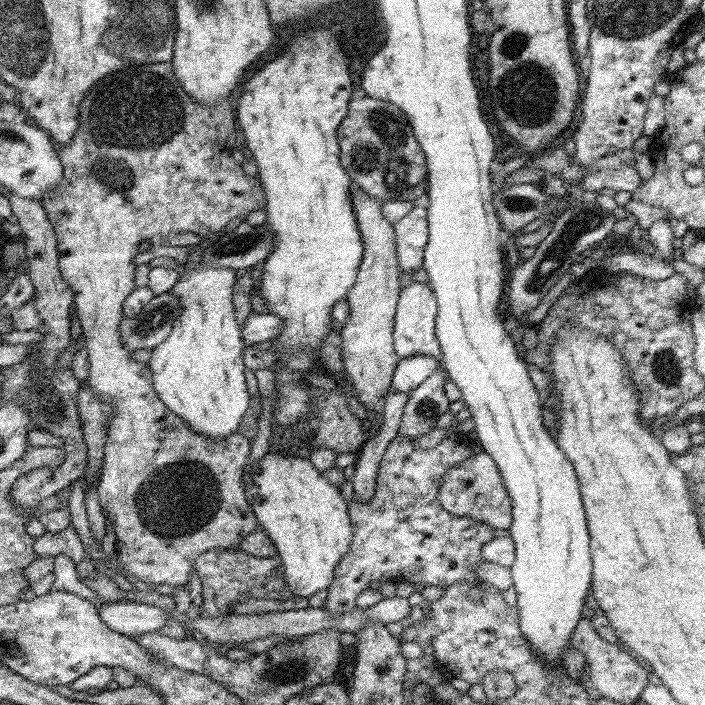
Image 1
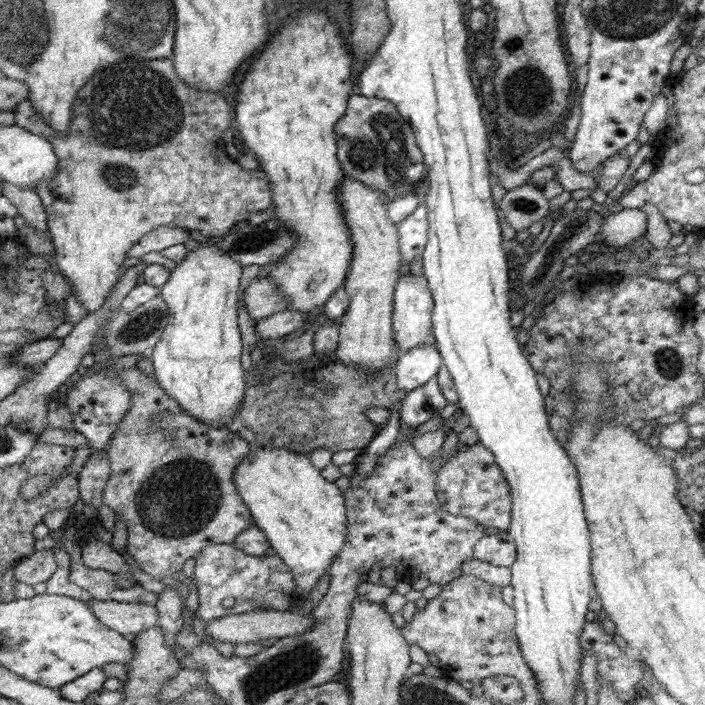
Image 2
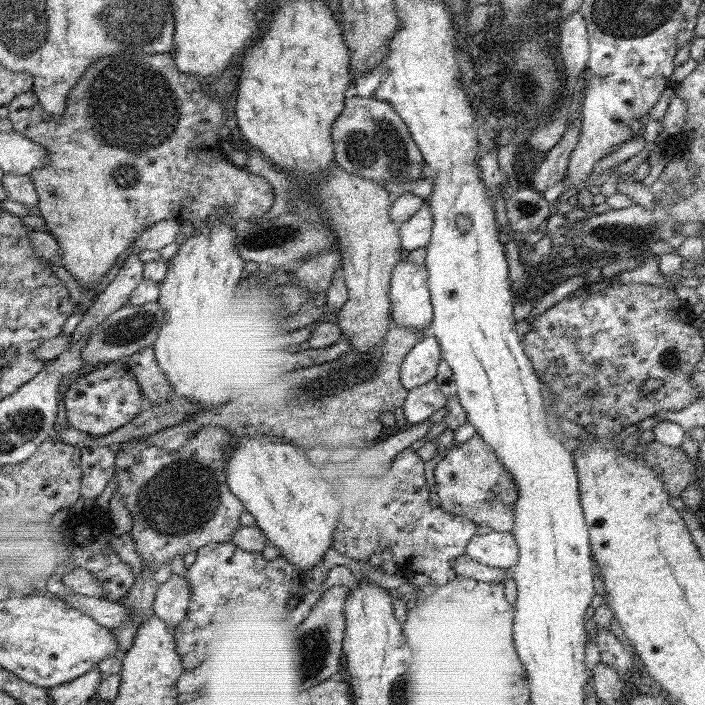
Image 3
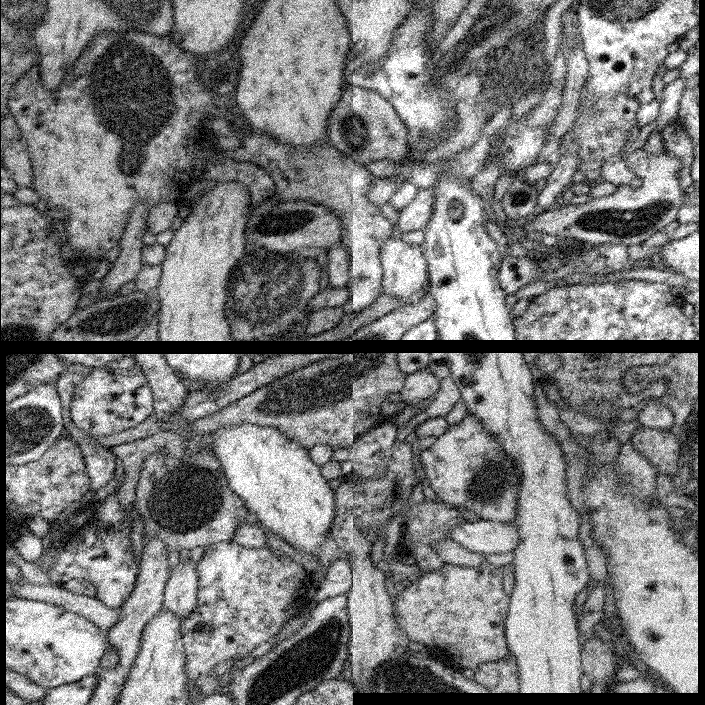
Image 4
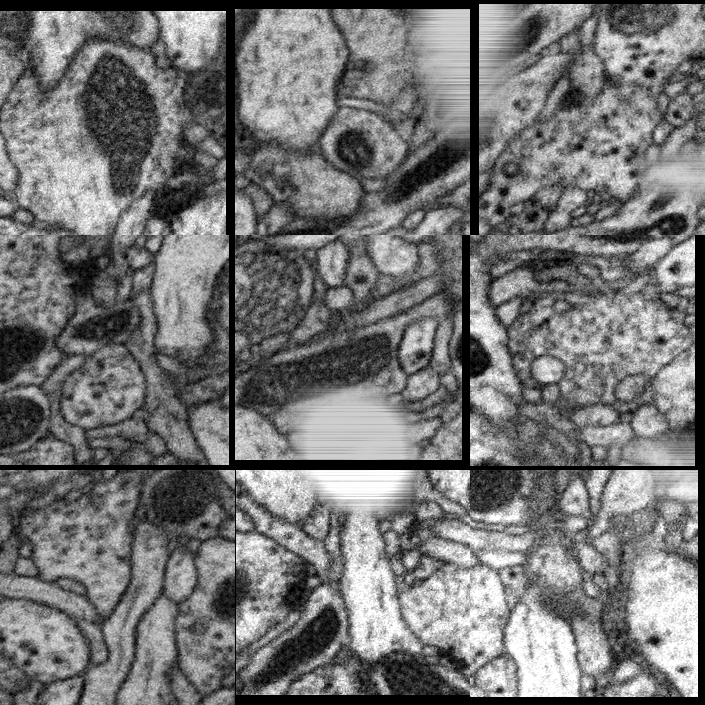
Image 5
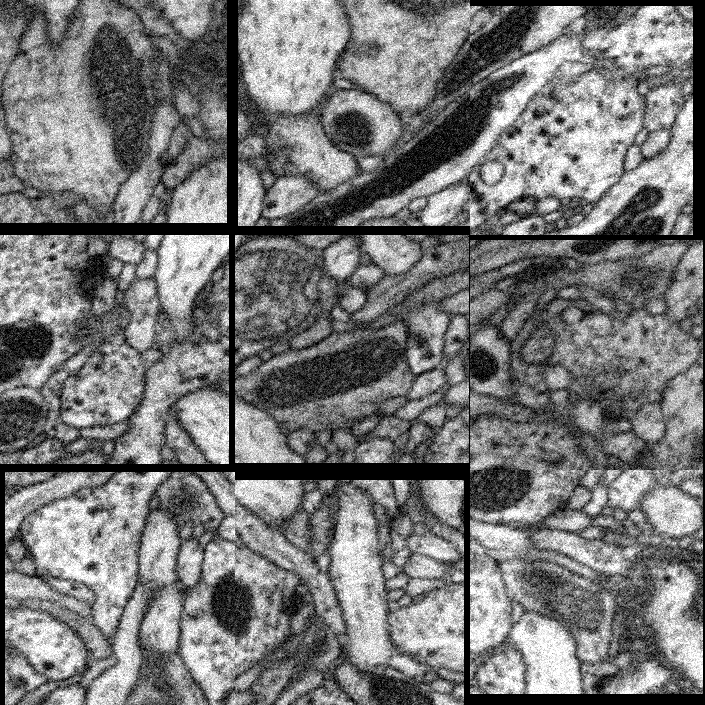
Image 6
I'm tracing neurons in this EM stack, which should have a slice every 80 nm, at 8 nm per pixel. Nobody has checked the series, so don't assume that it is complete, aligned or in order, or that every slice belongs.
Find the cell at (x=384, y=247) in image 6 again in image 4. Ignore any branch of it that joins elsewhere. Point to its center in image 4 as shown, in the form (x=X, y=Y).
(x=405, y=274)

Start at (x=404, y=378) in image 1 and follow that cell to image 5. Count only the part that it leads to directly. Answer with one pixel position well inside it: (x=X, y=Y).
(x=416, y=352)

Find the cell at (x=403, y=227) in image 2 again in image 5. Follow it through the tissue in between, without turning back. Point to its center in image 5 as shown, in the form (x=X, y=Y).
(x=433, y=230)

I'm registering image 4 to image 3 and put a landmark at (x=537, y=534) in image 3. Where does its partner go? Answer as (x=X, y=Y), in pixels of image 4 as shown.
(x=530, y=522)

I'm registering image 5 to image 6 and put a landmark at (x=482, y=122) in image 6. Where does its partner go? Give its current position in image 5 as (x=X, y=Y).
(x=502, y=120)

